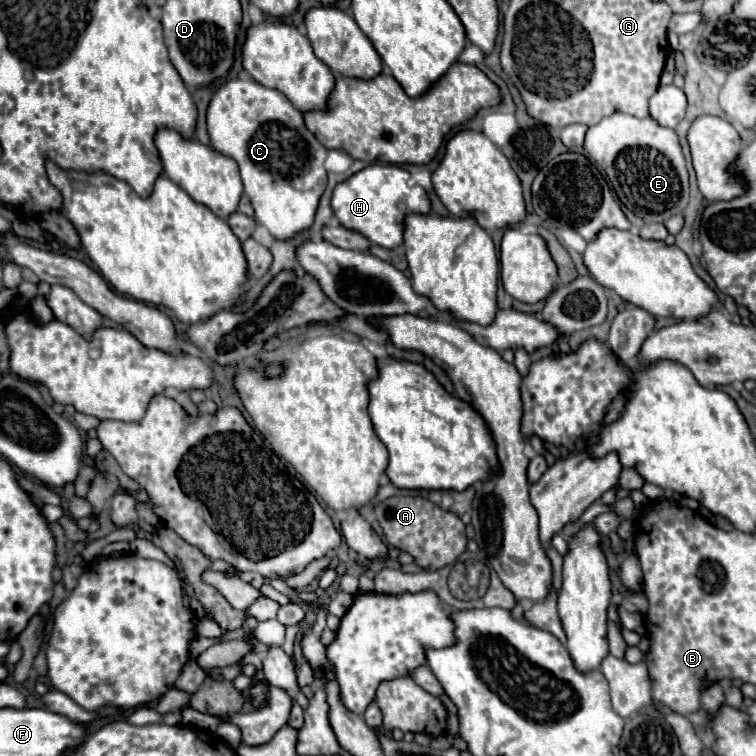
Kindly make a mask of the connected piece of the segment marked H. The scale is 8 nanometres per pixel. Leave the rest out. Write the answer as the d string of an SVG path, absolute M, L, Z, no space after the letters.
M370 164L334 188L332 210L344 228L366 236L372 244L396 248L402 244L404 218L412 212L428 214L430 200L422 186L410 184L408 170L394 164Z

